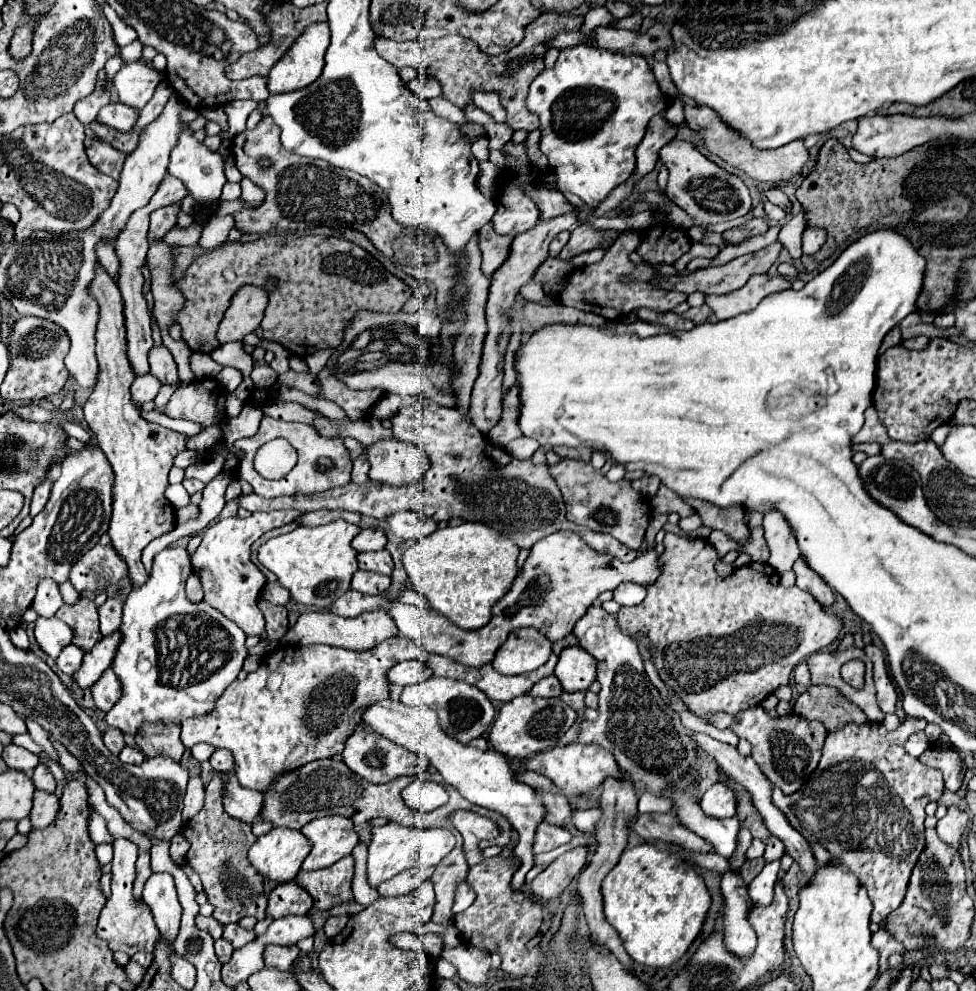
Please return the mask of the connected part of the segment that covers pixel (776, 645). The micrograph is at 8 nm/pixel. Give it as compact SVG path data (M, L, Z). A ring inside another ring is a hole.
M674 533L664 537L664 553L658 557L660 577L654 585L646 585L646 599L634 607L620 607L618 625L630 635L646 635L650 641L650 659L660 679L686 703L686 707L710 717L720 711L738 713L760 705L780 685L790 683L792 669L808 655L828 647L840 633L840 619L828 615L824 607L796 585L784 589L780 575L768 563L748 563L732 575L722 577L716 571L718 553L704 539L686 539Z

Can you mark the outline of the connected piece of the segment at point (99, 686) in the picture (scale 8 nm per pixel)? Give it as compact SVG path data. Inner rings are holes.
M106 669L102 673L102 677L90 687L90 693L92 693L92 699L94 699L94 705L100 709L100 711L110 711L114 701L118 701L118 693L120 693L120 685L112 673L112 669Z

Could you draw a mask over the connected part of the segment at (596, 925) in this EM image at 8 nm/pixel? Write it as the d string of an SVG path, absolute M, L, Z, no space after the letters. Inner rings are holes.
M624 775L624 779L618 781L618 777L606 777L606 781L602 783L602 797L600 797L600 803L602 803L602 811L604 811L604 817L600 819L600 823L596 825L596 835L598 835L598 849L596 853L592 855L588 867L580 873L580 879L578 879L578 893L582 897L582 903L584 903L584 917L586 917L586 923L588 923L588 929L590 929L590 939L594 945L602 947L604 951L612 953L622 965L626 971L634 971L632 967L632 959L628 957L628 953L624 951L624 945L618 937L618 933L608 925L606 917L604 917L604 911L602 911L602 893L600 893L600 885L602 885L602 879L612 871L612 867L618 863L624 847L626 847L626 839L628 839L628 819L632 815L638 813L636 805L638 805L638 791L634 787L634 783Z

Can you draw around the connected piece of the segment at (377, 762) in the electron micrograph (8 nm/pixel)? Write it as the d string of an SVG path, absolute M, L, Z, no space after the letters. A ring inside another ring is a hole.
M356 729L348 741L346 741L346 749L342 751L342 759L344 763L362 779L370 781L370 783L388 783L396 777L402 775L420 775L428 769L428 761L416 753L410 753L408 749L392 743L390 739L378 735L378 733L368 733L364 729Z

